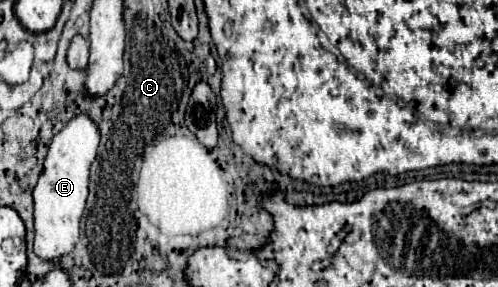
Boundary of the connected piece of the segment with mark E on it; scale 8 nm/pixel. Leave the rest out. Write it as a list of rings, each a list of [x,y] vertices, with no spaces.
[[[89,115],[73,117],[55,137],[43,163],[43,173],[33,189],[35,201],[35,253],[41,259],[57,259],[73,251],[79,241],[79,223],[83,217],[89,185],[89,169],[97,157],[101,133]]]

